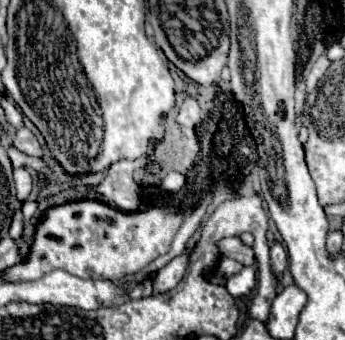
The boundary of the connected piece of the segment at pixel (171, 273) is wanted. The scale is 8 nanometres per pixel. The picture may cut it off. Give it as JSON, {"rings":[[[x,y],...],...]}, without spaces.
{"rings":[[[184,248],[182,254],[178,254],[164,268],[160,268],[154,278],[154,290],[172,290],[184,278],[192,252],[194,248]]]}

